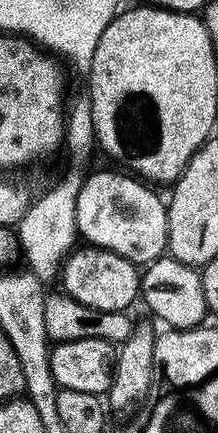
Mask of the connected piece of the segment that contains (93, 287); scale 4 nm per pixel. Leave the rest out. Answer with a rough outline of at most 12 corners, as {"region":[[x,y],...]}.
{"region":[[86,247],[68,257],[63,292],[126,313],[141,294],[132,261]]}

